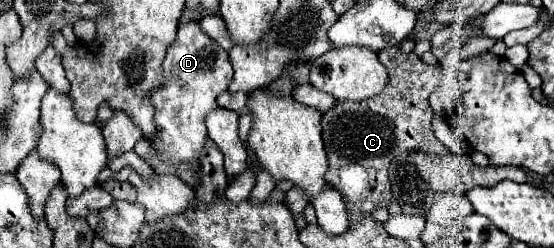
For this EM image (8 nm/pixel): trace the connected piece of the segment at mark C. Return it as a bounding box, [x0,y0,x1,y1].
[322,47,448,225]

